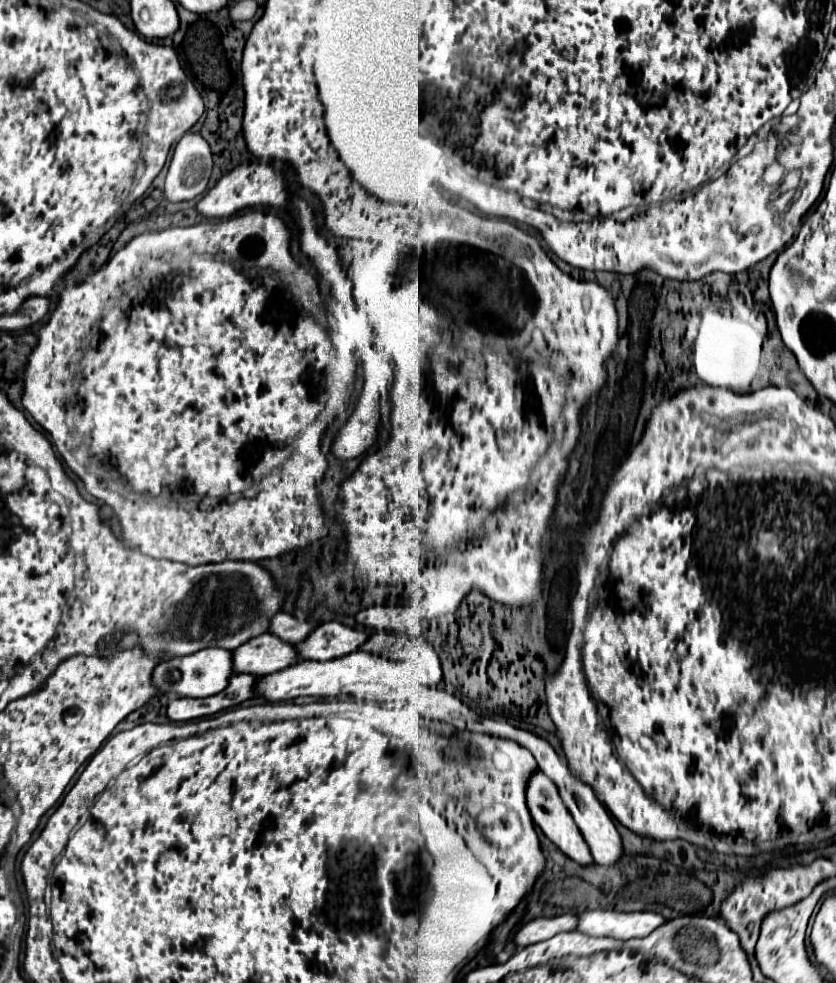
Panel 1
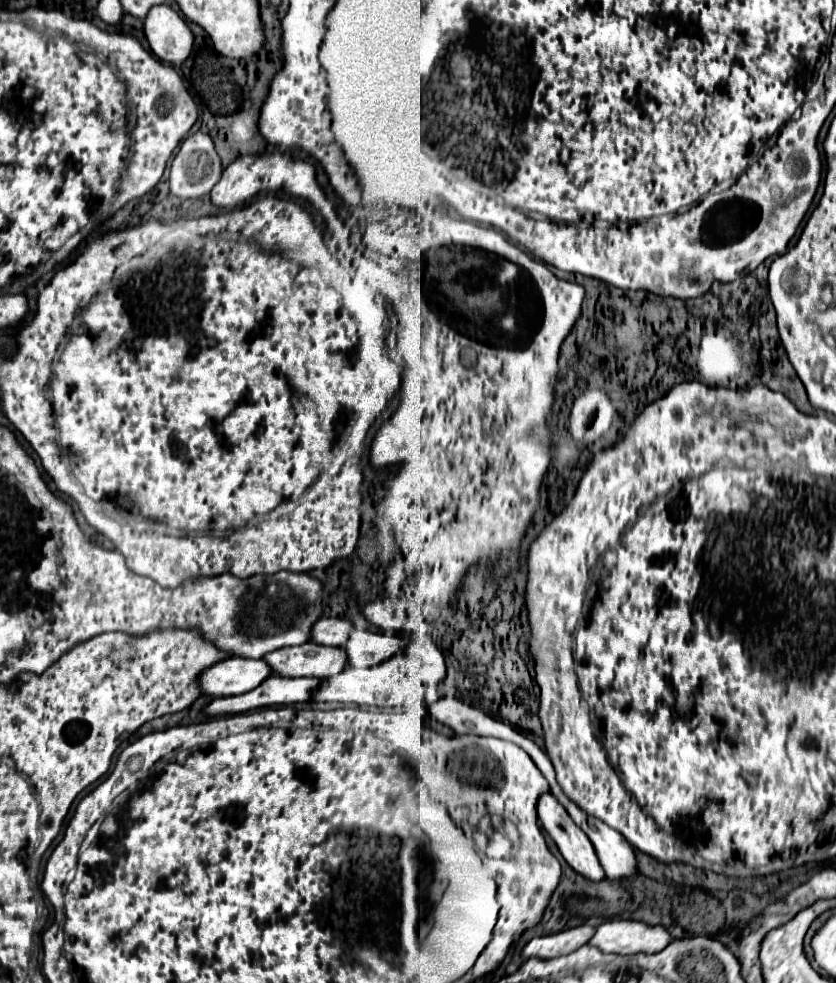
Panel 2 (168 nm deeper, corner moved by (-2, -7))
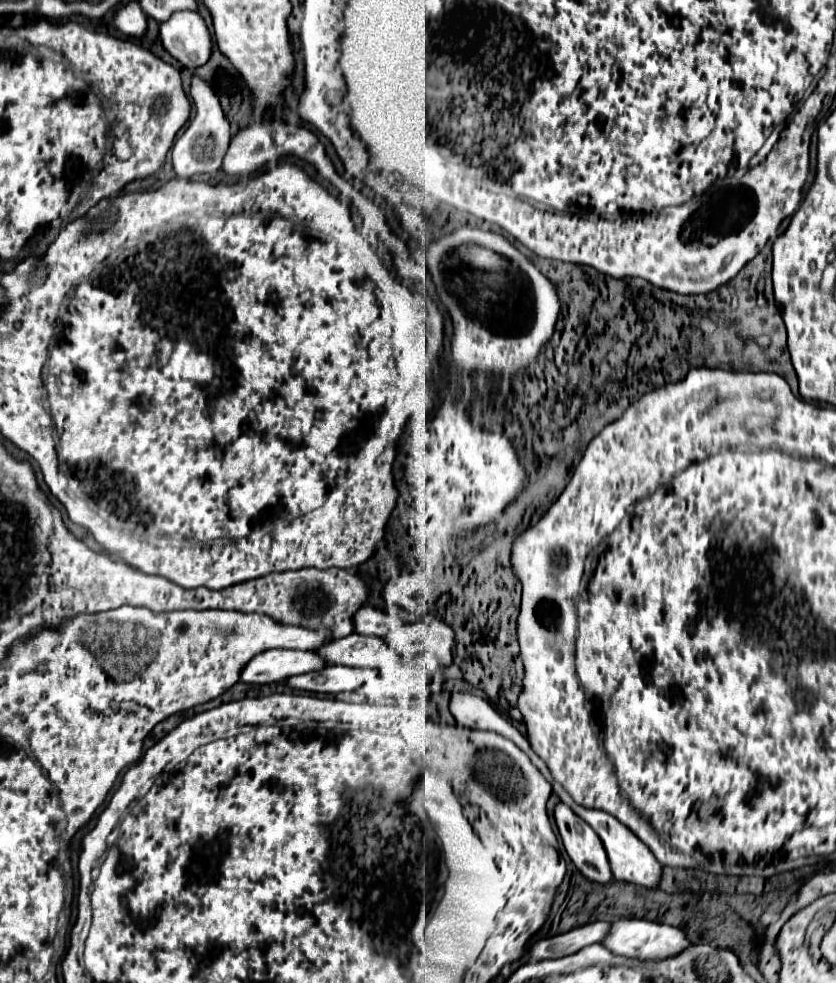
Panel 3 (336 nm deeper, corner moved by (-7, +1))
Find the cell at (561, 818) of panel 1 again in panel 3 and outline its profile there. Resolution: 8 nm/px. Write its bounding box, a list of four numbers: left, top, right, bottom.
[555,803,613,883]

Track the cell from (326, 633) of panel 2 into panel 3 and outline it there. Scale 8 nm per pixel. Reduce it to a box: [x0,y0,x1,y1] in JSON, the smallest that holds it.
[355,605,395,635]

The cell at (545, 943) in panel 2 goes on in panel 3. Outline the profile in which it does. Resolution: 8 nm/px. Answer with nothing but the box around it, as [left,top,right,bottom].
[531,921,611,961]

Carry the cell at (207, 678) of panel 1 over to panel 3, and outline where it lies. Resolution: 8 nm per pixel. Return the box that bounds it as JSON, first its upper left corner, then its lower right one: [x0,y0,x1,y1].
[241,649,327,683]

